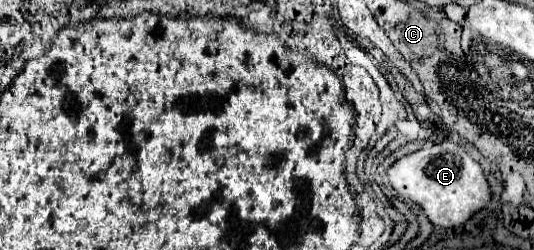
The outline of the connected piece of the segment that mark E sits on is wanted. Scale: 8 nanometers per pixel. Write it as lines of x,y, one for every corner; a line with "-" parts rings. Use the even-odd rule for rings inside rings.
441,142
435,148
403,156
387,170
387,176
399,194
417,202
427,218
441,228
463,226
491,202
491,188
481,166
455,142

